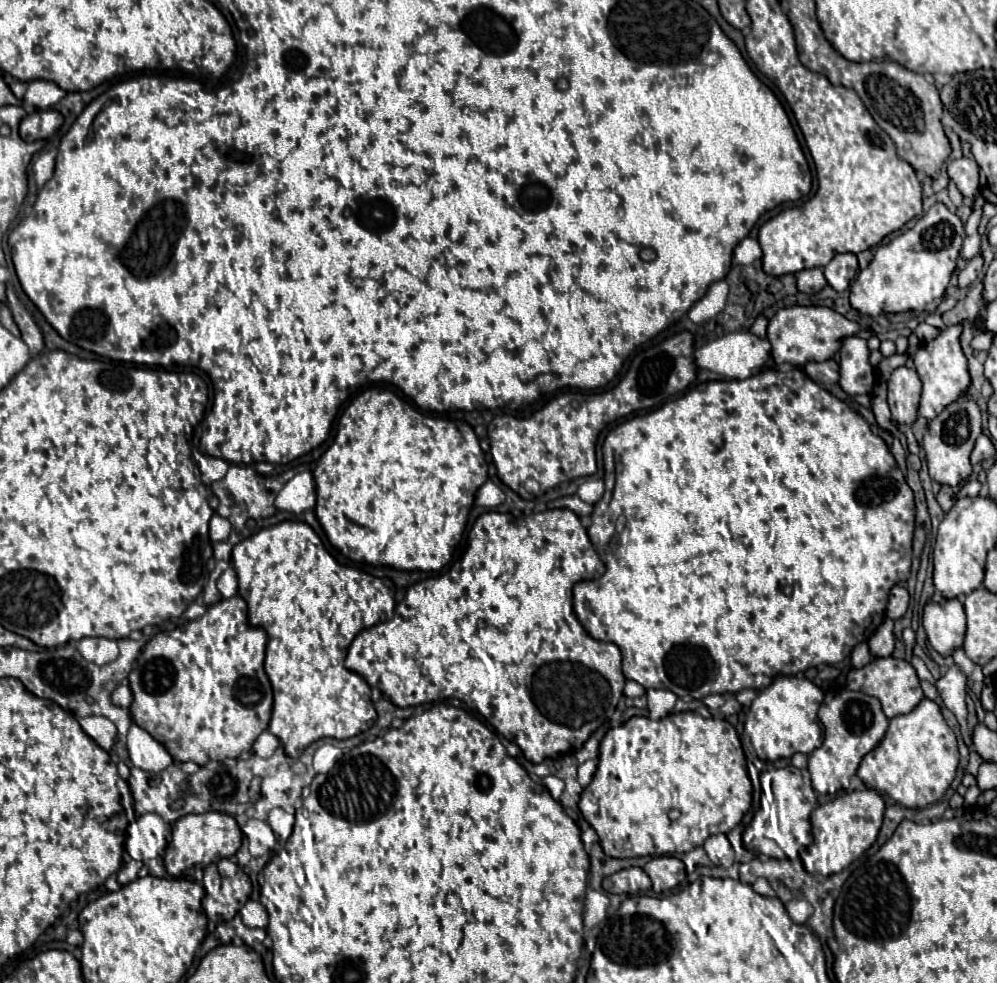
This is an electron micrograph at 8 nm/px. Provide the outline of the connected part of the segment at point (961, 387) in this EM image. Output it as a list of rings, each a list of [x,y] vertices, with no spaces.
[[[960,327],[944,329],[936,339],[920,345],[920,349],[914,357],[916,371],[922,379],[922,397],[920,397],[920,409],[918,409],[920,417],[934,419],[946,405],[956,401],[966,391],[966,387],[970,385],[968,361],[962,355],[958,337],[960,337]]]

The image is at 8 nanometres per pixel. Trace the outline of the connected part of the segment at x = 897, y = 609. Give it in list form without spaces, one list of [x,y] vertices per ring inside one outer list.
[[[898,585],[892,587],[886,615],[888,615],[890,619],[900,619],[900,617],[906,613],[908,603],[910,603],[910,593],[908,593],[904,587],[898,587]]]

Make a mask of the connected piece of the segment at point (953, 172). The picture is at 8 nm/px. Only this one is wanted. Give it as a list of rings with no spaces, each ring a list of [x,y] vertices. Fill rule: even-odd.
[[[960,159],[960,161],[950,161],[948,167],[948,177],[956,183],[962,195],[974,197],[978,193],[978,165],[974,159]]]

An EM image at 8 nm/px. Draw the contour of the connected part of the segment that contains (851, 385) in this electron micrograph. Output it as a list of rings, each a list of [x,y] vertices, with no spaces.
[[[844,337],[840,341],[840,387],[848,395],[870,393],[876,383],[876,371],[868,361],[870,349],[864,337]]]

